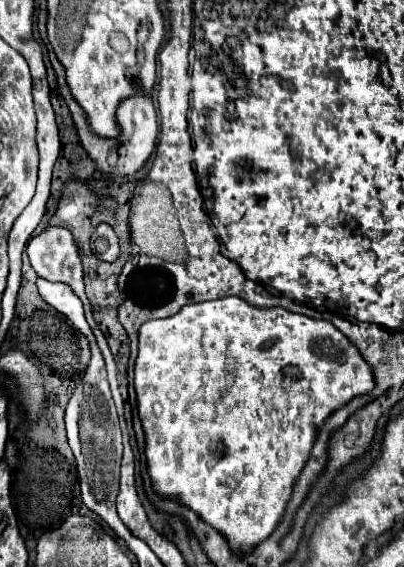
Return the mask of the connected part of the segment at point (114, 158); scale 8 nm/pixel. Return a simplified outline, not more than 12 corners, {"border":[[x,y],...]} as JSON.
{"border":[[146,96],[118,108],[120,138],[78,136],[96,170],[136,174],[154,152],[157,112]]}

